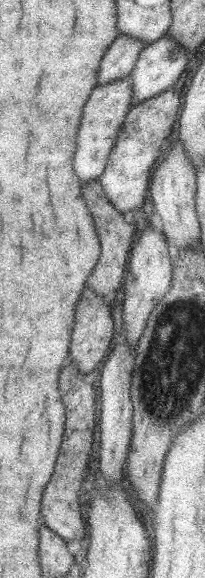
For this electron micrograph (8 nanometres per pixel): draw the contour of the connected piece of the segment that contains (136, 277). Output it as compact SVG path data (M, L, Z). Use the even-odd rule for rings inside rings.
M148 222L148 226L140 233L140 238L136 240L135 247L131 255L126 279L123 282L124 302L123 302L123 333L127 337L127 344L134 347L143 331L146 330L147 320L155 305L168 291L170 286L170 260L168 260L168 246L166 237L161 231L156 231Z

